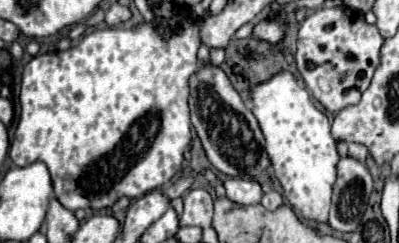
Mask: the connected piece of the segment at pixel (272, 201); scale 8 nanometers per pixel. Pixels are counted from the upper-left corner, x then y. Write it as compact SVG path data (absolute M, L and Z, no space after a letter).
M268 191L268 193L264 193L264 197L262 197L262 205L266 207L266 209L270 209L270 211L274 211L274 209L278 209L280 205L282 205L282 195L278 193L278 191Z

